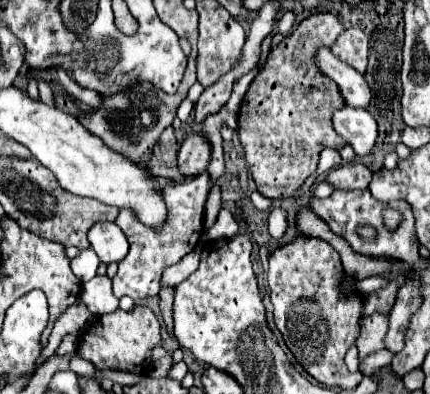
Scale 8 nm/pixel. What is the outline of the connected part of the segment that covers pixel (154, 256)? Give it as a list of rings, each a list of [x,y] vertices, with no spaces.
[[[201,173],[189,183],[167,183],[163,187],[161,195],[167,205],[169,219],[165,221],[165,227],[157,227],[157,231],[153,231],[153,227],[145,227],[137,219],[137,215],[133,215],[133,211],[121,209],[115,223],[127,235],[131,249],[129,249],[127,257],[123,261],[119,261],[119,271],[113,277],[113,295],[115,297],[129,295],[131,299],[143,299],[143,297],[157,295],[161,291],[161,277],[163,277],[165,267],[181,261],[187,253],[191,253],[197,247],[197,243],[201,239],[203,205],[207,201],[209,189],[211,189],[209,173]]]

